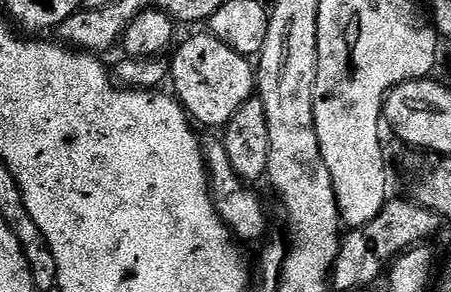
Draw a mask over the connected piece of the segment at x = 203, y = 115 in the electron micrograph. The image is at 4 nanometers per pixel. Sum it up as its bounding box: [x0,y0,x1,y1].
[170,31,255,127]

